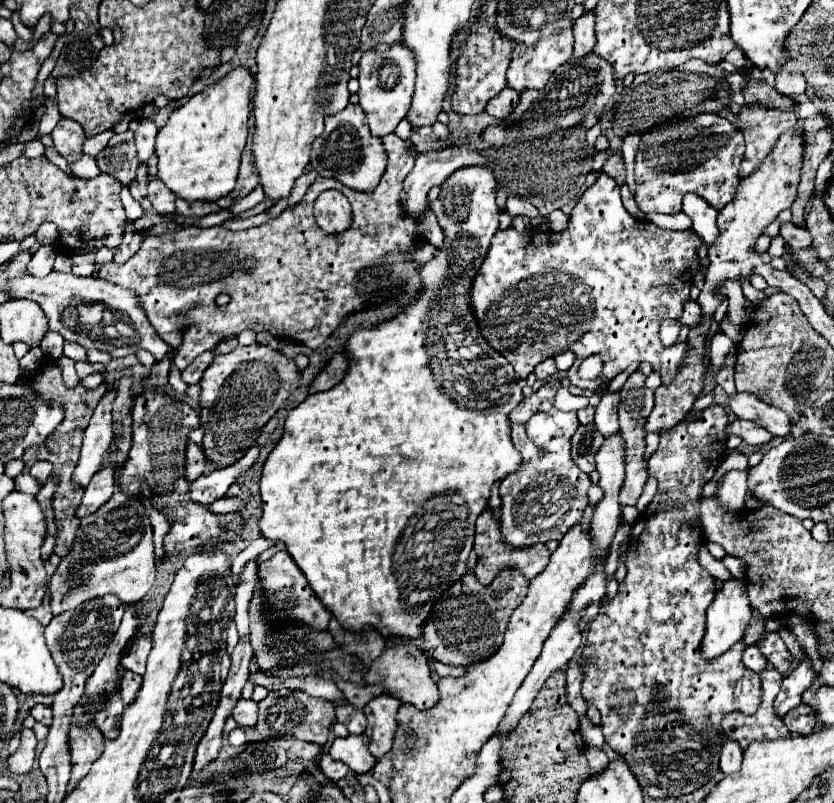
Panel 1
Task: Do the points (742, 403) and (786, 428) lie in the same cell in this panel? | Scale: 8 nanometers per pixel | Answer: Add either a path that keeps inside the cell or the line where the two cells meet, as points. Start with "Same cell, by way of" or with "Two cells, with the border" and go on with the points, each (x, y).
Same cell, by way of (757, 405)

